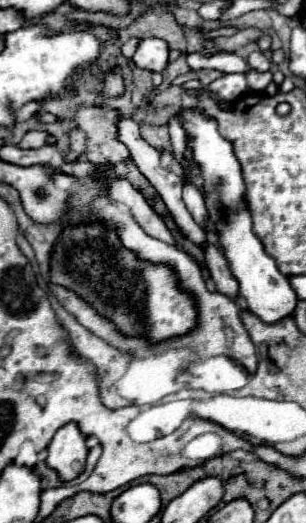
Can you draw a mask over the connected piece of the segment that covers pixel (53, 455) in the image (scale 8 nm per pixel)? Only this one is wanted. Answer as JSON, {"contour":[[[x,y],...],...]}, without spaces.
{"contour":[[[66,423],[52,437],[48,445],[46,463],[58,471],[60,479],[70,481],[84,471],[86,457],[88,457],[86,437],[82,435],[76,423]]]}

